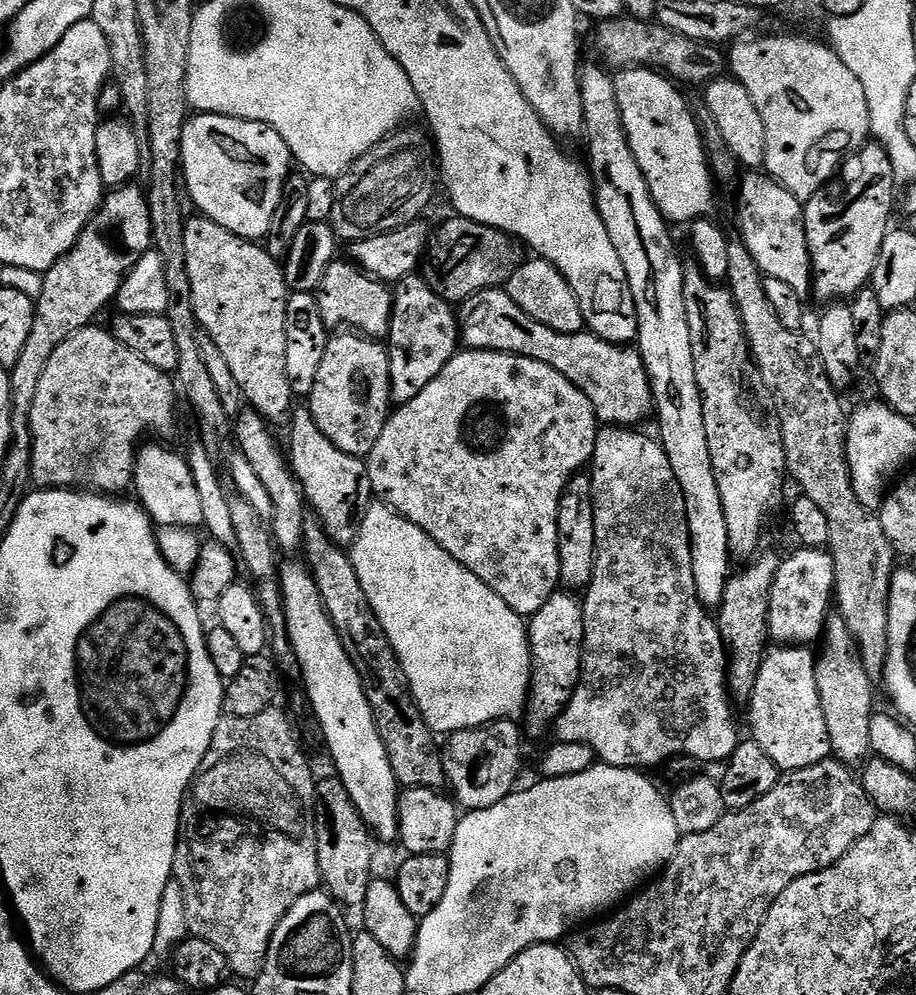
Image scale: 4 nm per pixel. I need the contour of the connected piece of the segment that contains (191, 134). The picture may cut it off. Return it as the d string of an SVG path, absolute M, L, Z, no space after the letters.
M196 114L184 128L182 150L182 180L197 209L243 240L263 241L294 164L282 134L252 120Z

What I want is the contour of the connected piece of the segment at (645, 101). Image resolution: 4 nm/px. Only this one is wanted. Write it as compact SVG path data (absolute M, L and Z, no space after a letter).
M643 66L617 71L614 79L630 150L634 150L660 212L669 221L684 225L707 217L716 204L718 184L712 174L709 149L704 149L700 137L700 124L687 98L667 75Z

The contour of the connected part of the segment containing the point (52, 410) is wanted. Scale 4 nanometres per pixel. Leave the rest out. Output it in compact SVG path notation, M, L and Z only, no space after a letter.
M89 326L78 330L70 338L66 338L66 342L62 342L62 346L58 346L58 350L54 350L54 354L50 354L50 362L46 366L46 370L42 370L42 378L38 382L38 394L34 394L34 402L32 403L32 410L28 415L28 428L32 431L32 478L33 481L41 489L45 488L71 488L73 490L95 490L101 494L124 494L124 492L133 487L132 474L136 470L136 454L138 451L138 445L145 439L144 432L168 432L176 424L176 396L178 400L178 392L174 387L174 380L171 375L162 370L158 370L158 366L154 366L150 362L146 362L146 358L142 358L138 354L134 354L134 350L130 350L121 340L117 340L115 335L111 331L108 332L104 328L96 328L97 326Z

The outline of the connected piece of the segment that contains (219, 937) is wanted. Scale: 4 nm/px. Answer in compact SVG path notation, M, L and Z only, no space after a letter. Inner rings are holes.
M273 706L262 710L262 714L254 714L250 718L238 718L237 716L225 715L212 739L212 744L208 748L207 758L200 763L200 771L197 772L194 781L194 796L196 792L196 804L189 803L182 813L182 836L188 840L188 852L196 859L196 868L204 876L213 876L213 880L204 880L197 890L196 896L200 899L200 928L201 933L207 938L215 941L217 947L225 952L229 958L231 971L237 976L249 976L255 978L264 970L264 964L268 960L270 942L274 938L274 930L286 918L290 906L298 902L307 892L315 892L321 887L322 875L320 873L320 862L318 860L318 846L316 842L316 826L318 823L318 801L316 789L318 787L317 777L314 778L312 768L308 765L308 756L304 753L304 748L300 745L300 740L296 737L296 728L292 725L292 720L280 709L280 706ZM211 760L220 760L216 765L211 764Z

